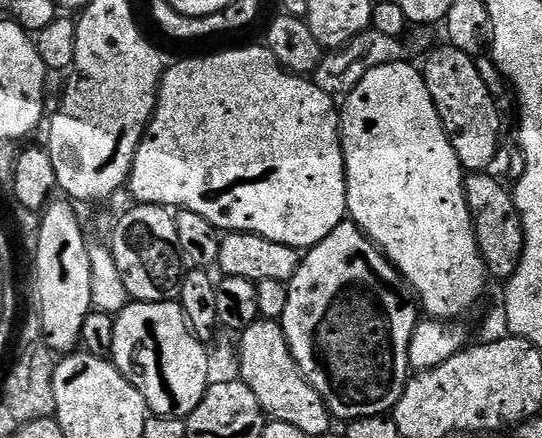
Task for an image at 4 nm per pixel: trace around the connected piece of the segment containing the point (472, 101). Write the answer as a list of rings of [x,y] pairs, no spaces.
[[[452,44],[442,45],[441,49],[433,48],[427,54],[428,62],[422,65],[424,82],[434,99],[434,107],[442,119],[446,135],[458,155],[460,166],[465,171],[487,170],[500,149],[500,113],[496,110],[496,101],[474,63],[474,57],[455,49]]]

